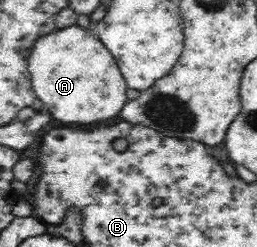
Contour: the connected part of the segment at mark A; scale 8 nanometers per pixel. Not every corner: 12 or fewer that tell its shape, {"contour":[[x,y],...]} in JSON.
{"contour":[[81,26],[28,57],[32,88],[63,125],[119,115],[127,87]]}

